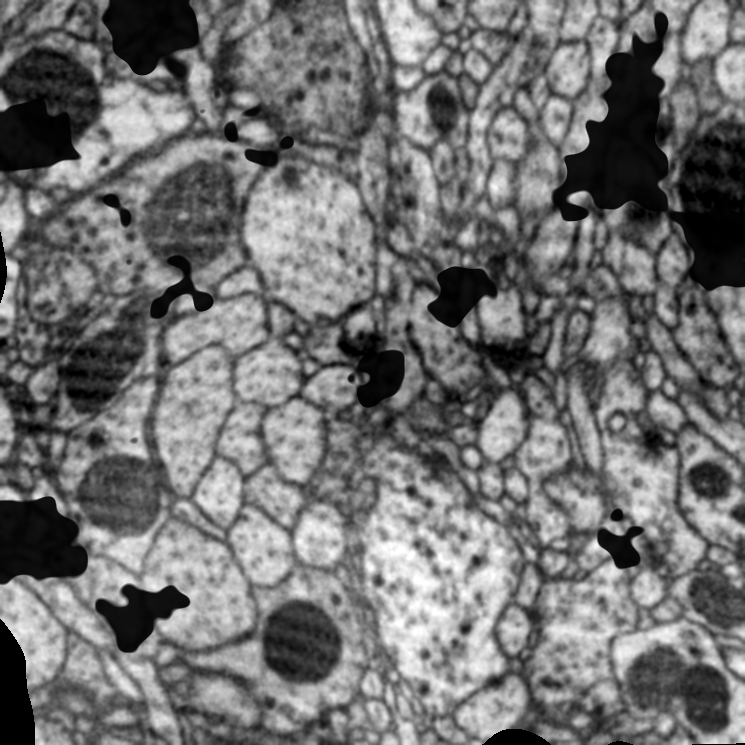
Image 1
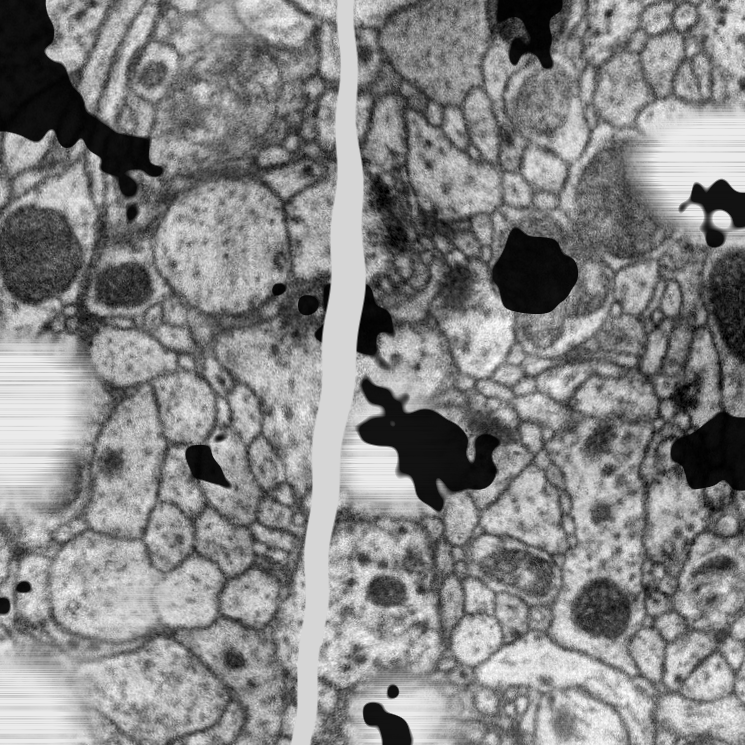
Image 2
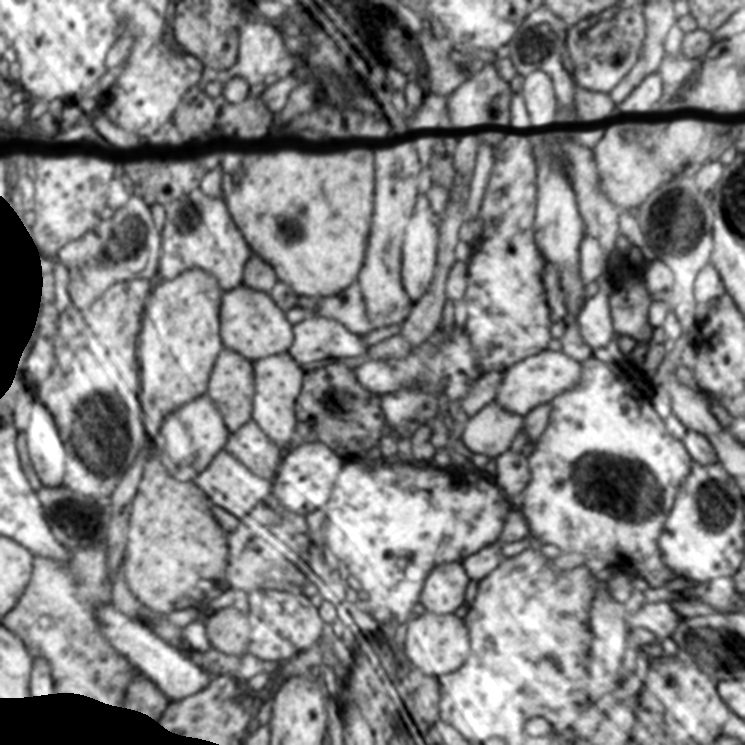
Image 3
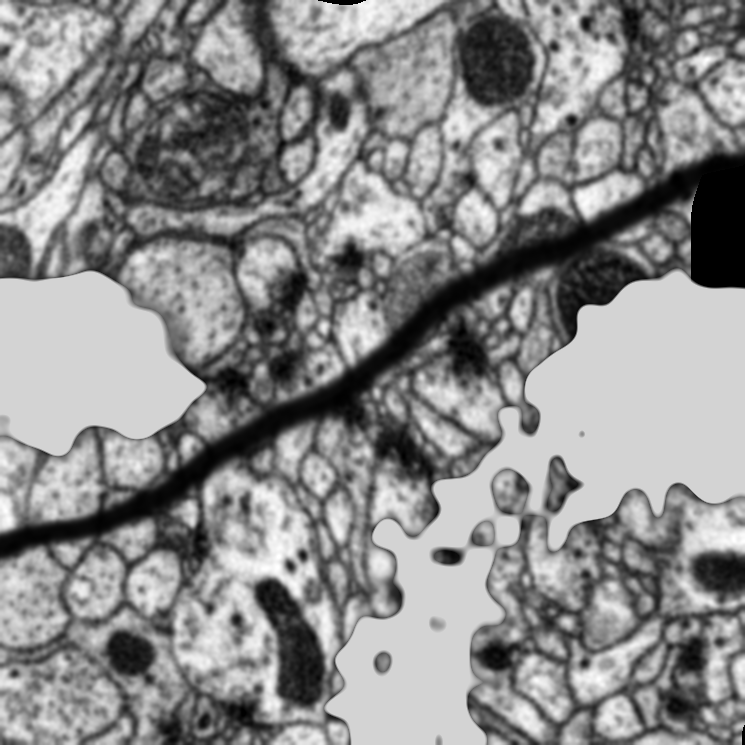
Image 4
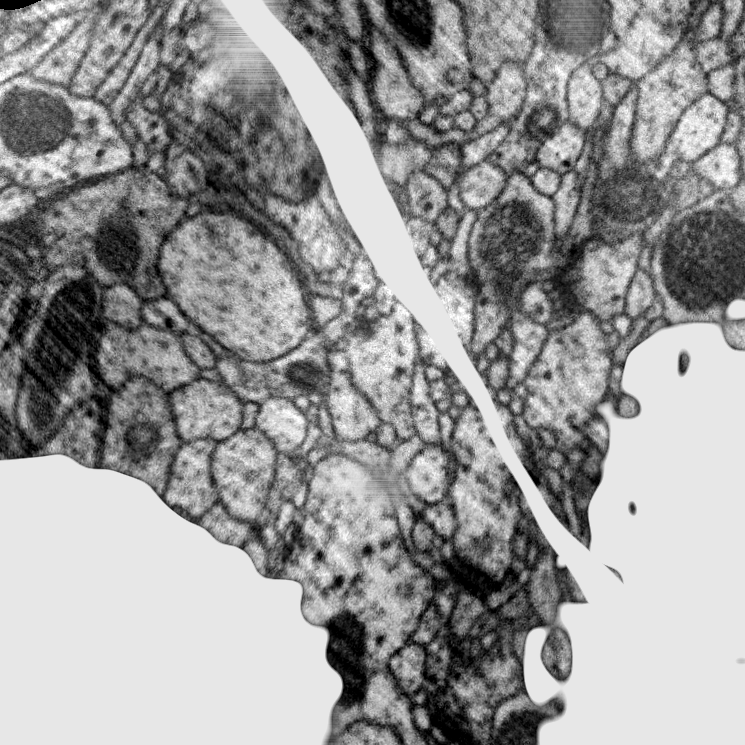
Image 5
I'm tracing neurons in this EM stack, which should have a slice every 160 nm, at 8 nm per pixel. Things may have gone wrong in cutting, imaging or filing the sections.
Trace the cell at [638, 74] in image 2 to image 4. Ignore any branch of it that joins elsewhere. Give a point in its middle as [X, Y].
[555, 160]

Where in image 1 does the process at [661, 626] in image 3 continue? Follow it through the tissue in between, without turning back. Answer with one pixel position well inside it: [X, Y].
[650, 589]

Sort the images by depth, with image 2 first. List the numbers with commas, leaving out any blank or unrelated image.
2, 4, 5, 1, 3

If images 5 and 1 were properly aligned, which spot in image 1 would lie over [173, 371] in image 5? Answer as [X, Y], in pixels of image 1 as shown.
[248, 336]

